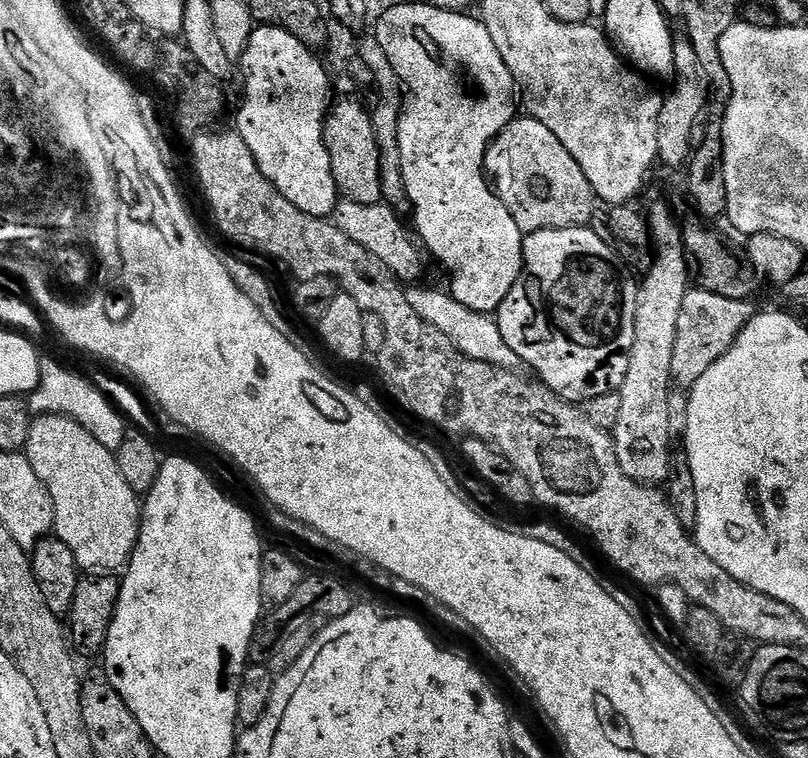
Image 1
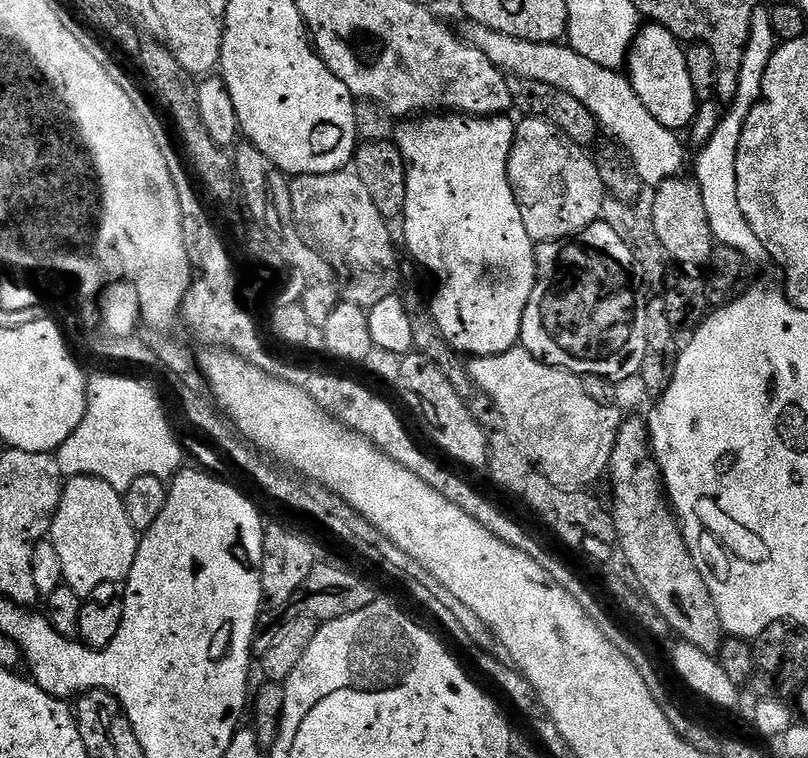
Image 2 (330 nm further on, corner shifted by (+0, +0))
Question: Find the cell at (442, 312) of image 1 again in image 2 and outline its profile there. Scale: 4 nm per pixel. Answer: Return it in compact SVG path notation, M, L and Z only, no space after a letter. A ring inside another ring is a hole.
M523 346L506 350L493 356L474 356L467 361L468 373L474 382L489 396L492 404L504 418L504 426L516 437L520 447L542 469L551 484L569 490L584 490L608 471L608 463L614 454L614 442L618 442L618 430L622 423L622 412L616 406L602 406L590 398L584 389L584 381L575 372L543 364L526 351Z

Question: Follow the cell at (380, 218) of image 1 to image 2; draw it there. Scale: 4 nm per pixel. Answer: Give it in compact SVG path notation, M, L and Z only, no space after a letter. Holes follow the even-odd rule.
M345 170L297 176L291 181L291 185L292 215L297 225L310 237L311 243L332 263L337 277L343 281L343 299L367 310L382 302L382 298L393 295L400 284L400 260L396 257L396 244L388 229L391 228L389 221L378 214L378 206L374 206L374 198L370 198L370 190L366 190L362 178L358 178L355 171Z

